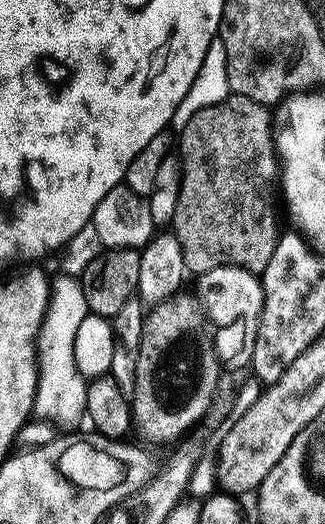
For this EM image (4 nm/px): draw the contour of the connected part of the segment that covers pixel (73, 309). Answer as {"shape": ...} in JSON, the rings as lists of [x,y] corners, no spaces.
{"shape":[[[61,273],[58,276],[49,288],[49,305],[41,323],[41,332],[37,335],[37,392],[33,402],[33,415],[54,425],[73,423],[85,415],[87,383],[76,369],[73,348],[79,325],[85,315],[90,314],[80,282],[72,275]]]}

